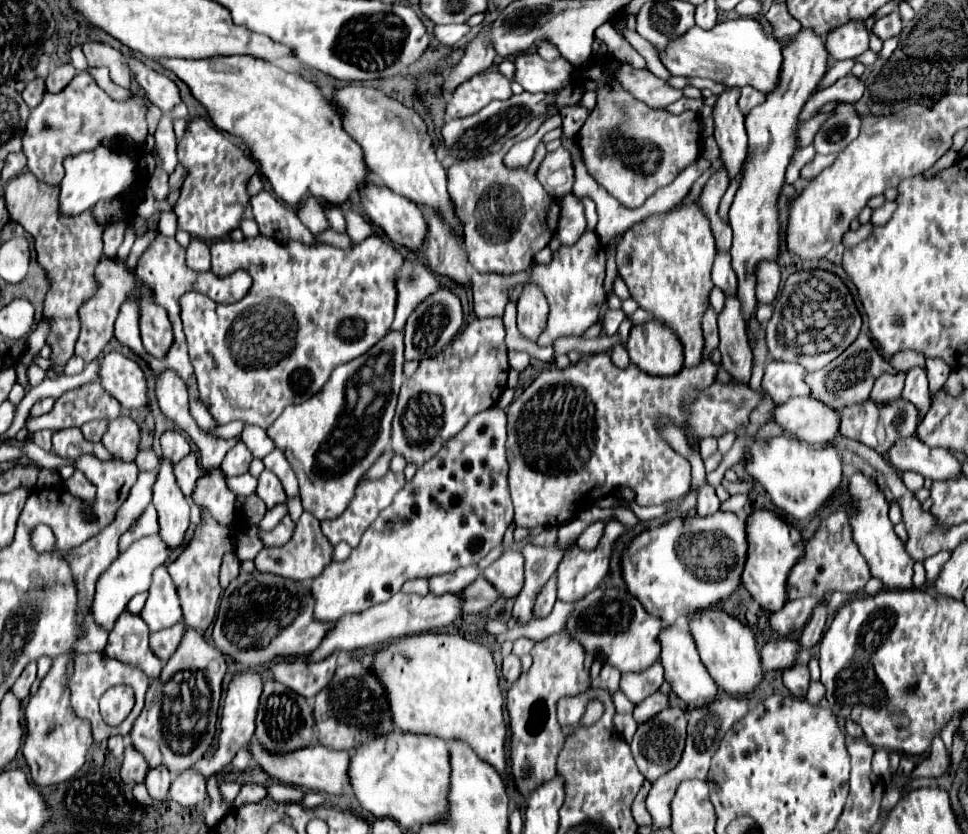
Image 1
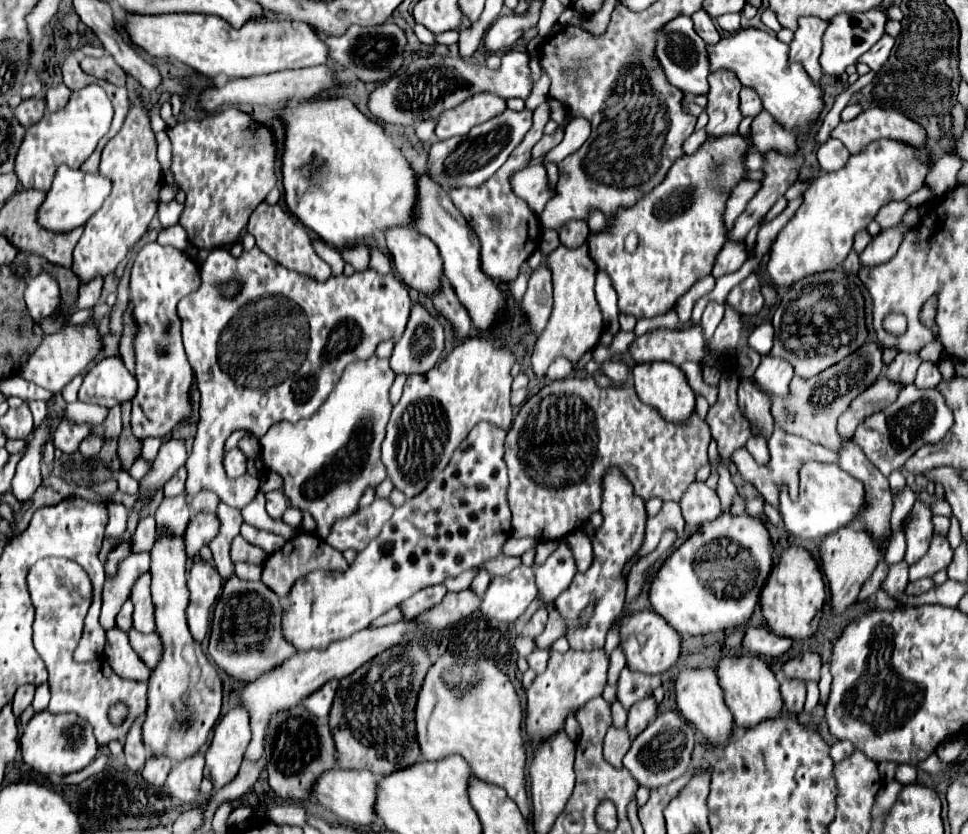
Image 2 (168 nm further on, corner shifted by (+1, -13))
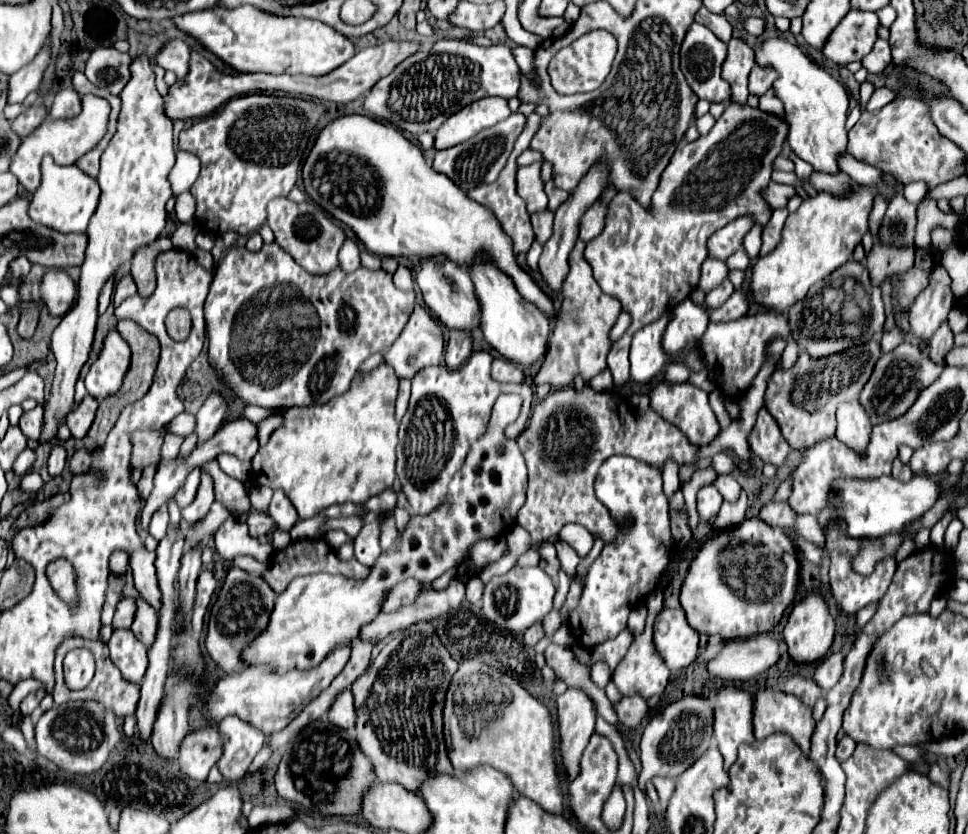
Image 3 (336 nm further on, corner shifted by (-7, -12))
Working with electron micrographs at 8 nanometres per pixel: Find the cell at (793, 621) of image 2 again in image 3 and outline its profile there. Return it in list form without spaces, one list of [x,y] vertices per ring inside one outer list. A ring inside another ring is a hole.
[[[810,594],[806,600],[794,604],[784,626],[784,642],[788,644],[788,654],[796,664],[812,664],[828,654],[834,642],[834,618],[830,616],[822,594]]]

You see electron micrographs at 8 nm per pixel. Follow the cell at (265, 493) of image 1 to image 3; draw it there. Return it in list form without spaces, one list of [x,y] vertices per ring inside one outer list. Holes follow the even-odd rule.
[[[282,490],[274,492],[268,514],[274,518],[274,522],[278,526],[282,526],[282,530],[290,530],[298,522],[298,514],[296,514],[292,502],[286,498],[286,494],[282,494]]]

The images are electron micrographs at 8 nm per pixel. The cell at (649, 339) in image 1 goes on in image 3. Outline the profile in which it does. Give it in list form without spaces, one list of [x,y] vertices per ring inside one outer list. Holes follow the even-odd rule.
[[[660,380],[650,390],[650,404],[652,404],[652,410],[656,410],[666,422],[672,422],[678,430],[682,430],[682,434],[694,446],[706,446],[720,434],[720,424],[716,420],[714,410],[708,404],[708,394],[698,390],[696,386],[690,386],[688,382],[684,382],[684,384],[666,384],[666,382]]]

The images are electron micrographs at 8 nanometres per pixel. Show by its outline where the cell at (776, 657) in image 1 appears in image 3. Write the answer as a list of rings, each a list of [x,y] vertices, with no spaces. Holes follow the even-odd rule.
[[[842,652],[830,654],[830,656],[826,656],[826,658],[820,662],[820,666],[816,668],[814,680],[816,680],[816,684],[818,684],[824,692],[828,692],[828,690],[832,690],[832,688],[838,684],[838,680],[842,678],[842,670],[844,670],[844,654],[842,654]]]

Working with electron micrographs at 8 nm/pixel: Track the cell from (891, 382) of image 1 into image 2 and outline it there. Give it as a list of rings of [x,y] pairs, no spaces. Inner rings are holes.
[[[898,353],[896,359],[892,361],[892,365],[886,369],[886,377],[892,383],[906,387],[914,381],[914,375],[916,375],[916,369],[920,363],[922,363],[920,357],[914,353]]]

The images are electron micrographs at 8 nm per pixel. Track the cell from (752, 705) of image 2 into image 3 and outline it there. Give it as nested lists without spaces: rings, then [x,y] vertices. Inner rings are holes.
[[[758,690],[756,692],[756,710],[754,710],[754,734],[756,740],[766,740],[772,734],[786,734],[790,736],[804,754],[810,752],[810,740],[816,728],[816,720],[812,718],[812,710],[798,702],[798,698],[790,694],[782,694],[780,690]]]

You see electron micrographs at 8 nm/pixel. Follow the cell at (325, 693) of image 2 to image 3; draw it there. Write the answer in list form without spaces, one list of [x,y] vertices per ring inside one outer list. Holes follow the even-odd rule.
[[[344,690],[342,694],[338,694],[336,702],[330,708],[330,722],[334,726],[342,726],[342,728],[354,728],[356,724],[356,712],[354,712],[354,698],[352,692]]]

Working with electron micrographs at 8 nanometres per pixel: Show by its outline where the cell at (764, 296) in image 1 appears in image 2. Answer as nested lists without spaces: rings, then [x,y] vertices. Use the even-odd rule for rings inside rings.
[[[750,273],[740,285],[736,285],[728,299],[726,299],[736,311],[740,311],[740,315],[744,317],[752,317],[756,315],[762,305],[764,305],[764,299],[762,299],[762,293],[760,293],[760,283],[758,283],[758,277],[756,273]]]

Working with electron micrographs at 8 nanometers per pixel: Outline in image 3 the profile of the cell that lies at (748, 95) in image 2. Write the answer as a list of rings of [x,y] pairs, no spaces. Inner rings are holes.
[[[754,64],[752,72],[750,72],[750,92],[756,94],[756,96],[762,96],[774,82],[776,78],[776,72],[772,66],[760,66],[760,64]]]

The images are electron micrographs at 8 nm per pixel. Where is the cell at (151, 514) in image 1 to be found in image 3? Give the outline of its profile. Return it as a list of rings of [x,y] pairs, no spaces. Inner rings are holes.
[[[162,504],[154,516],[152,516],[152,522],[150,522],[150,534],[156,538],[156,540],[162,540],[166,536],[166,530],[168,530],[168,504]]]

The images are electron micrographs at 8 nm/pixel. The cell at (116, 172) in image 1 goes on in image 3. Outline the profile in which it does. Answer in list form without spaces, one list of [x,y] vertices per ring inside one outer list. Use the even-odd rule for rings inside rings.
[[[46,156],[42,160],[42,180],[38,190],[32,194],[28,216],[34,222],[42,226],[50,226],[54,230],[84,232],[98,206],[98,198],[100,198],[100,188],[94,178],[90,178],[88,174],[82,174],[78,166],[60,166],[50,156]]]

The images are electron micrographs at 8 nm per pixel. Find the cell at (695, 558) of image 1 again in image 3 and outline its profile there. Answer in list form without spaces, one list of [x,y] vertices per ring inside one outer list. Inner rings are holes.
[[[760,518],[744,520],[738,528],[716,534],[690,564],[686,580],[680,590],[680,604],[686,610],[686,618],[700,634],[720,636],[724,640],[750,638],[756,634],[770,632],[784,616],[784,612],[794,604],[798,594],[800,580],[800,562],[792,546],[792,540],[780,530],[772,528]]]

